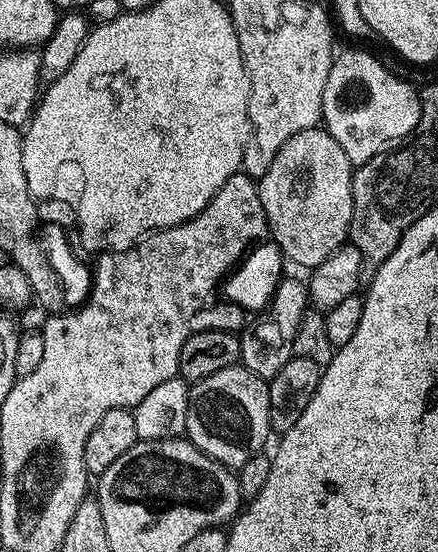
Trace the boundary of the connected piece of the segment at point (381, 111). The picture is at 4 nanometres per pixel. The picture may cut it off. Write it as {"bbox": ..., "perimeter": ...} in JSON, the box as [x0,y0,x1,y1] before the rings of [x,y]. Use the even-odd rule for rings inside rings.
{"bbox":[320,53,420,166],"perimeter":[[[339,53],[326,74],[320,118],[334,142],[346,150],[346,158],[359,166],[412,135],[420,121],[420,94],[370,53]]]}

